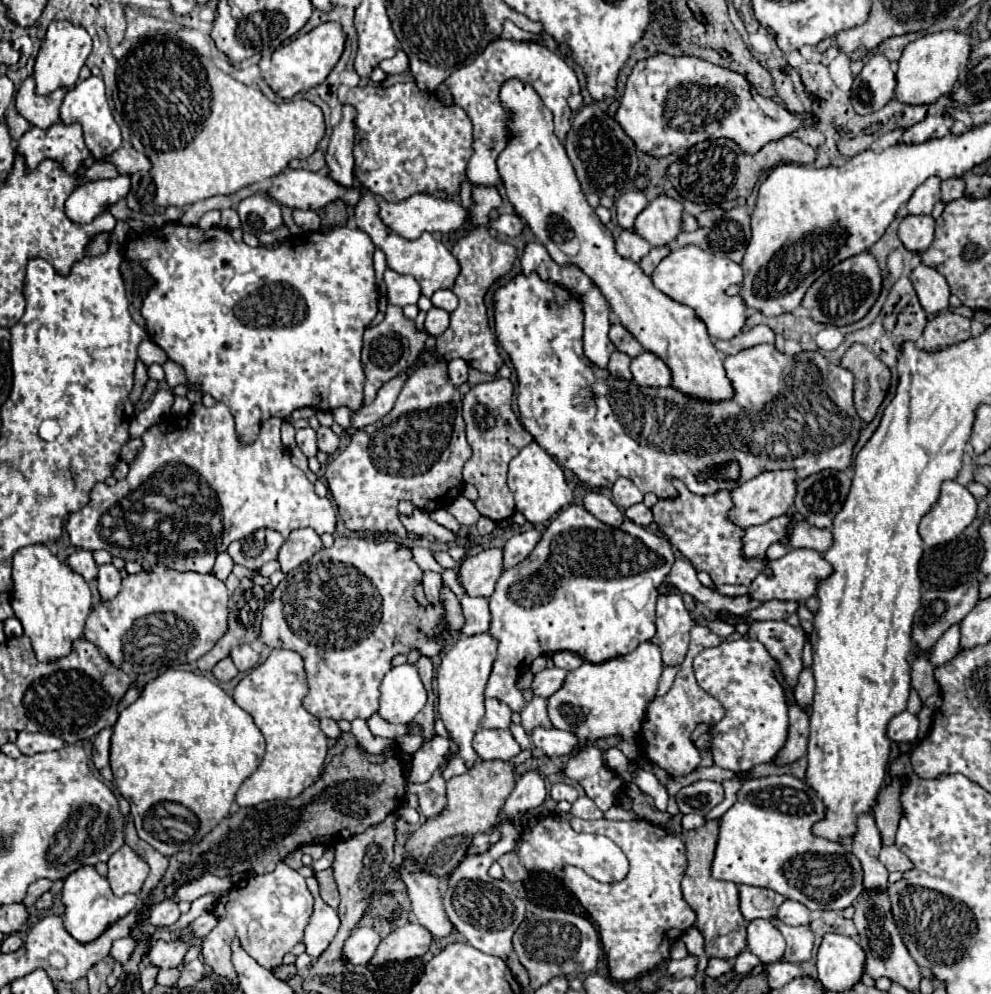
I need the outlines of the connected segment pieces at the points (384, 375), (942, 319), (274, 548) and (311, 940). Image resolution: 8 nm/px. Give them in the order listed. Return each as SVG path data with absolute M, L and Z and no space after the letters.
M391 305L387 307L385 319L379 325L365 329L363 355L361 355L365 377L367 377L367 381L365 381L365 405L369 405L375 399L375 395L383 383L387 383L389 379L399 375L399 371L405 371L407 367L411 367L417 361L419 353L425 347L425 339L427 339L425 333L415 331L415 323L409 321L407 317L403 317L403 309L391 307Z
M945 311L927 321L923 331L923 347L927 351L933 351L969 337L971 337L971 319L961 317L953 311Z
M259 529L249 537L231 543L227 553L237 565L243 565L247 569L261 569L263 563L277 559L277 553L283 541L285 539L277 531Z
M314 877L306 879L307 887L314 896L313 917L311 923L305 929L305 945L307 945L307 953L317 959L333 941L341 919L337 915L337 909L329 907L319 895L318 882Z

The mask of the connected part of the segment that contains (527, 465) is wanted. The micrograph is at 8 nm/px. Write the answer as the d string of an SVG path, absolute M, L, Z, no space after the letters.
M535 441L521 449L521 453L509 463L509 489L515 495L515 509L521 511L533 525L549 521L559 509L573 501L573 491L565 483L563 469Z

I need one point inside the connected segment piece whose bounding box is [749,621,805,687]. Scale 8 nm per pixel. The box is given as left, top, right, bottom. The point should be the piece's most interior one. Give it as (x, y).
(786, 643)

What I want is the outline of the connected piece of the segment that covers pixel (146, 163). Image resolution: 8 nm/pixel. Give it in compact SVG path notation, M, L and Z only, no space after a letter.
M123 146L119 147L115 153L105 155L99 161L113 163L119 175L131 175L131 173L137 173L137 171L149 171L151 169L151 161L143 153L135 151L133 147L131 149L125 149Z

